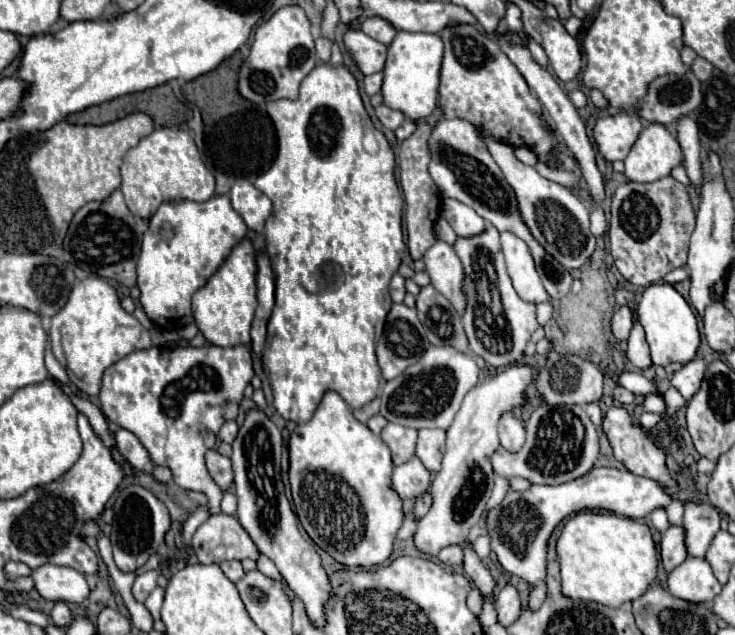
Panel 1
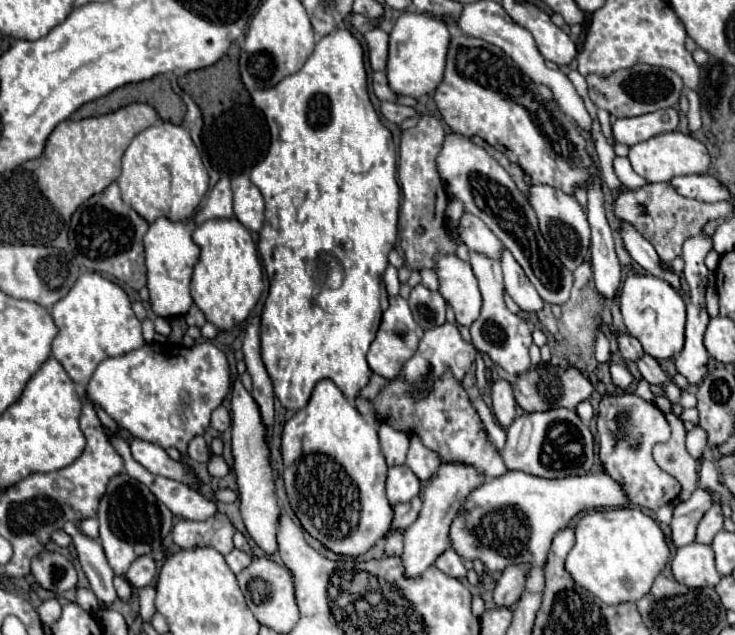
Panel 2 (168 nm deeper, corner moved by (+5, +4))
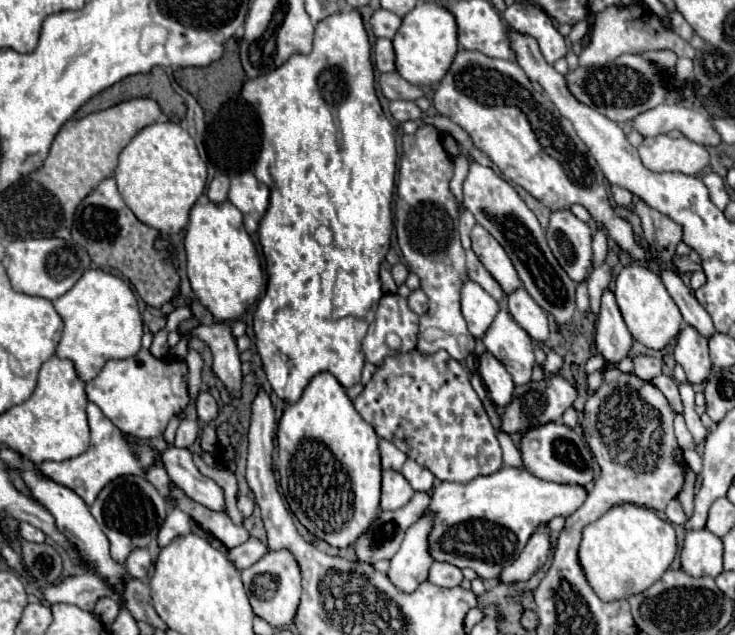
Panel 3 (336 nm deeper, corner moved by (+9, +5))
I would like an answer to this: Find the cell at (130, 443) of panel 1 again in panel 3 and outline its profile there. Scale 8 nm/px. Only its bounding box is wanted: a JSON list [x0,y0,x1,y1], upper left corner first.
[160,448,224,510]

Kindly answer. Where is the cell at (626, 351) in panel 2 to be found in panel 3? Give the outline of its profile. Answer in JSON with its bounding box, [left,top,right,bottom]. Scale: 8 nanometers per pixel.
[632,356,662,380]

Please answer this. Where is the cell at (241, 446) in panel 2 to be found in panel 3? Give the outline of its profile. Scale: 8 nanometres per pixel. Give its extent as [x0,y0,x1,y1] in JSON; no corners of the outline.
[169,322,242,398]

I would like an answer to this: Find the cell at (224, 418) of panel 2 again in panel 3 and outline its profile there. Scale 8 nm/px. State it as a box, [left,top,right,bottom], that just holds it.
[196,392,218,424]

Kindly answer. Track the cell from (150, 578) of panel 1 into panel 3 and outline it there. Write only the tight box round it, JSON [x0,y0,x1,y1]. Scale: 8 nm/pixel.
[124,548,152,580]

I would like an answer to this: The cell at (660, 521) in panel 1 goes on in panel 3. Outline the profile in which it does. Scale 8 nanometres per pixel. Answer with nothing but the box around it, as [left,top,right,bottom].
[664,498,686,524]

